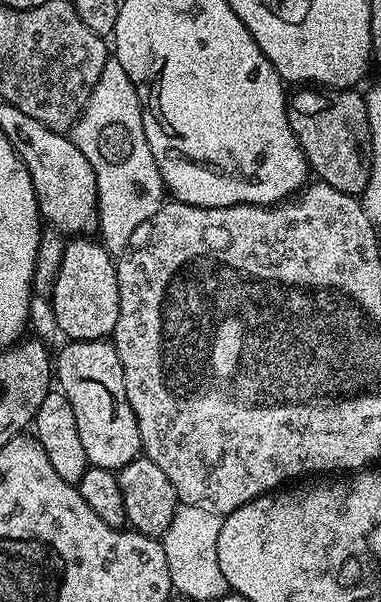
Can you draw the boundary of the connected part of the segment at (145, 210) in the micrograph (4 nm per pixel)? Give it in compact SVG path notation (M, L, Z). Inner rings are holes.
M109 59L106 67L102 67L102 75L98 75L98 83L86 103L84 114L72 126L70 136L78 151L82 151L86 159L90 159L90 167L94 167L99 240L109 253L123 254L133 244L132 232L143 225L145 228L151 222L152 216L160 210L166 200L166 190L158 171L158 163L154 163L154 155L150 155L150 143L146 143L146 131L142 127L142 111L136 88L134 83L130 83L130 75L126 75L122 63Z

